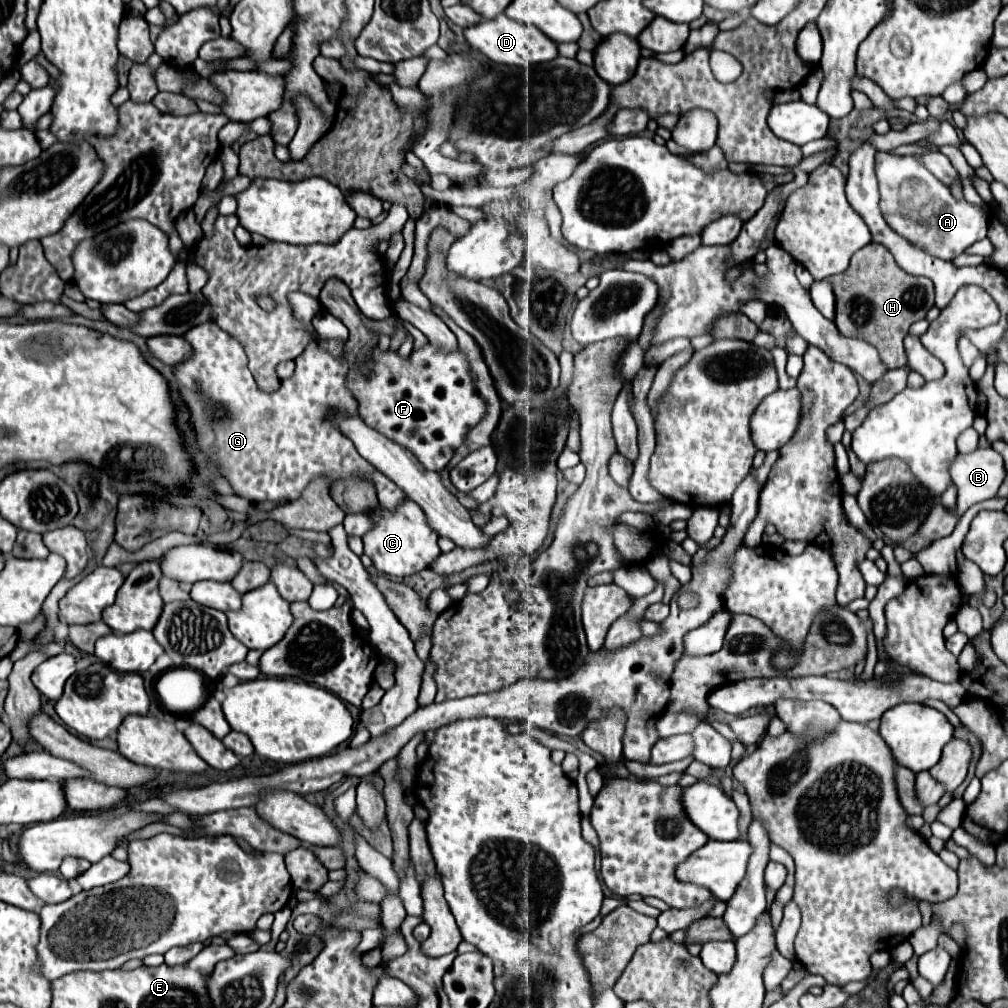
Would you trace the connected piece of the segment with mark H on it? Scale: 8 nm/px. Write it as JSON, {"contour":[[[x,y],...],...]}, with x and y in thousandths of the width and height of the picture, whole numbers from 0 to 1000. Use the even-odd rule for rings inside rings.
{"contour":[[[862,241],[846,253],[840,269],[822,275],[822,279],[828,289],[828,322],[832,330],[864,340],[880,366],[898,364],[896,334],[902,324],[908,318],[918,316],[920,309],[928,303],[924,277],[902,273],[888,261],[886,253],[876,243]]]}

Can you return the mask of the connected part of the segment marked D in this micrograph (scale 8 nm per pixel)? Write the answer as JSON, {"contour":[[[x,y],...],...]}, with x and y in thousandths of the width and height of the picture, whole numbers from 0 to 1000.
{"contour":[[[499,13],[493,15],[487,21],[479,21],[467,29],[461,29],[461,39],[463,43],[467,43],[473,51],[477,51],[479,55],[483,55],[487,61],[491,63],[499,63],[499,64],[515,64],[515,66],[525,66],[531,63],[541,63],[547,61],[555,55],[553,51],[553,43],[547,41],[543,35],[539,35],[533,27],[527,25],[519,25],[513,23],[505,17],[501,17]]]}

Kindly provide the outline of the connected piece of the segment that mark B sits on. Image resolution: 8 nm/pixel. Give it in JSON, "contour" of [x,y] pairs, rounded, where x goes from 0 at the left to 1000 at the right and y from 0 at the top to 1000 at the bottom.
{"contour":[[[983,443],[951,449],[941,461],[941,471],[949,483],[949,511],[953,513],[963,501],[989,491],[997,475],[995,453]]]}

